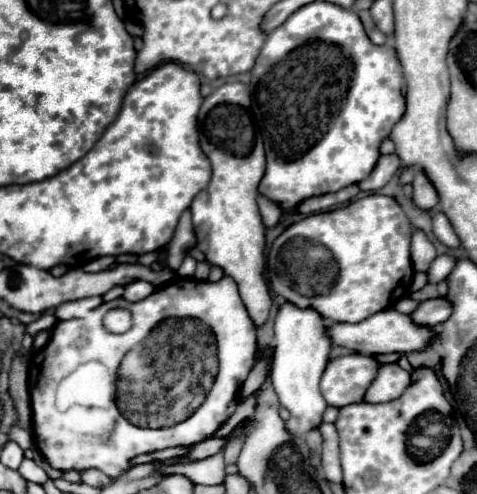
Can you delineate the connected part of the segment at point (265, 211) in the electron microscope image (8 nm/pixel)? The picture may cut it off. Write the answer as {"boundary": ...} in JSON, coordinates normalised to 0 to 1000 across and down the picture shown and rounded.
{"boundary":[[[543,395],[543,399],[539,399],[539,419],[543,419],[543,431],[547,431],[547,447],[551,447],[551,455],[556,455],[560,464],[577,460],[581,447],[585,447],[585,439],[589,439],[589,431],[593,431],[593,427],[585,423],[585,415],[572,411],[568,403]]]}

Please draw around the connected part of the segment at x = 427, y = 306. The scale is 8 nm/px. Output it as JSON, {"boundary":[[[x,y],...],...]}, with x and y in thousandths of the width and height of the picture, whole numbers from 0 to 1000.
{"boundary":[[[916,601],[916,605],[878,613],[878,621],[857,642],[870,658],[912,662],[912,658],[937,650],[941,638],[945,638],[945,613],[933,601]]]}

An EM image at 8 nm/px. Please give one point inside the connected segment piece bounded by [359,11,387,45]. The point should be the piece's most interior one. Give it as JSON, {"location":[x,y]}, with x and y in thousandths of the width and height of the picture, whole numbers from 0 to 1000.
{"location":[786,71]}

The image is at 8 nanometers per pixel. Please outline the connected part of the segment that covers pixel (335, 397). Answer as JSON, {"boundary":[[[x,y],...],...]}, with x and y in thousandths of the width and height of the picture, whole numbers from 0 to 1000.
{"boundary":[[[761,715],[694,727],[673,763],[673,796],[686,820],[711,828],[736,816],[761,816],[769,783],[786,767],[790,747],[795,731]]]}

